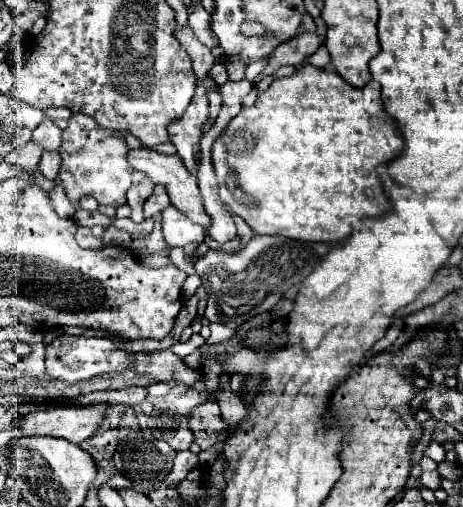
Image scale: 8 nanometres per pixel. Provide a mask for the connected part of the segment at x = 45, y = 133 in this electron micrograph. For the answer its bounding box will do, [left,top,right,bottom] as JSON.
[33,120,61,152]

